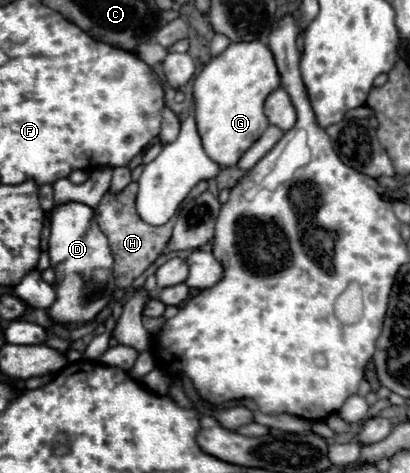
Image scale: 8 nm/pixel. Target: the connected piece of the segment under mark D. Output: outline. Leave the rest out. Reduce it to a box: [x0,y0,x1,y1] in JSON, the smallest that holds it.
[48,202,114,326]

